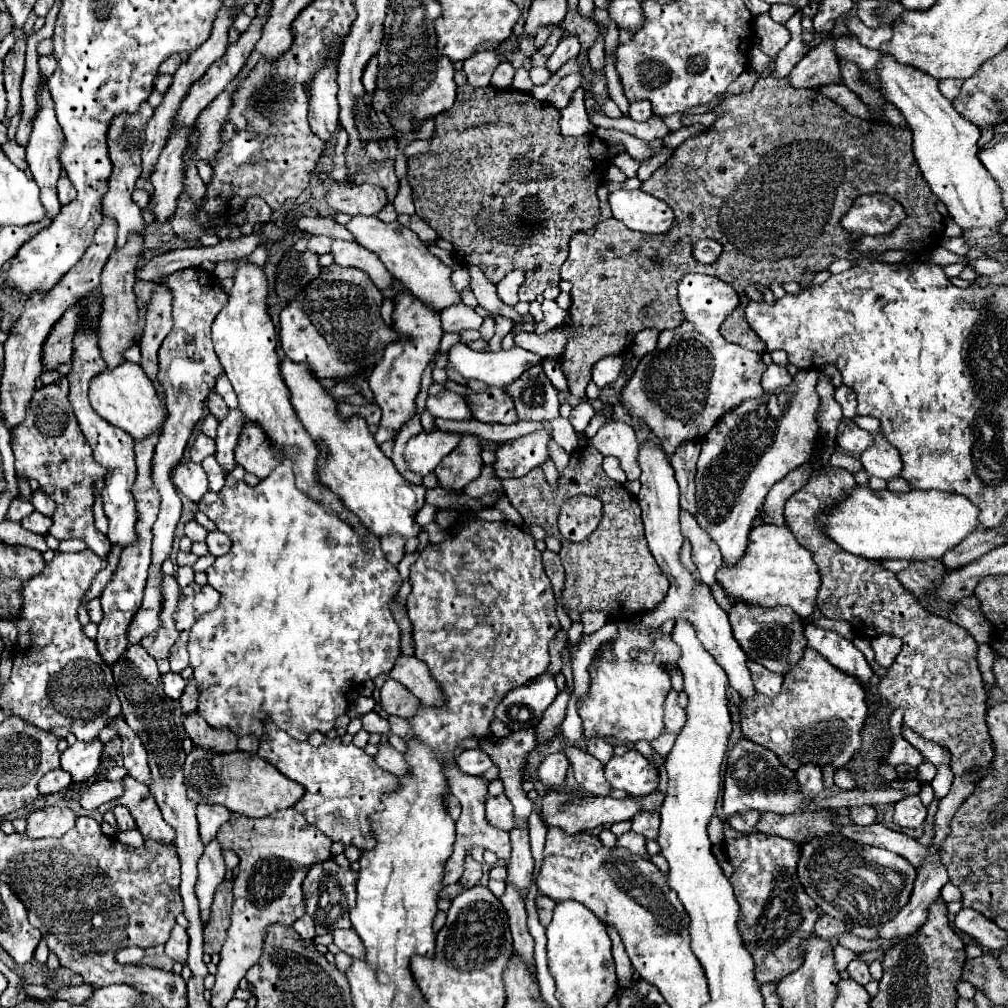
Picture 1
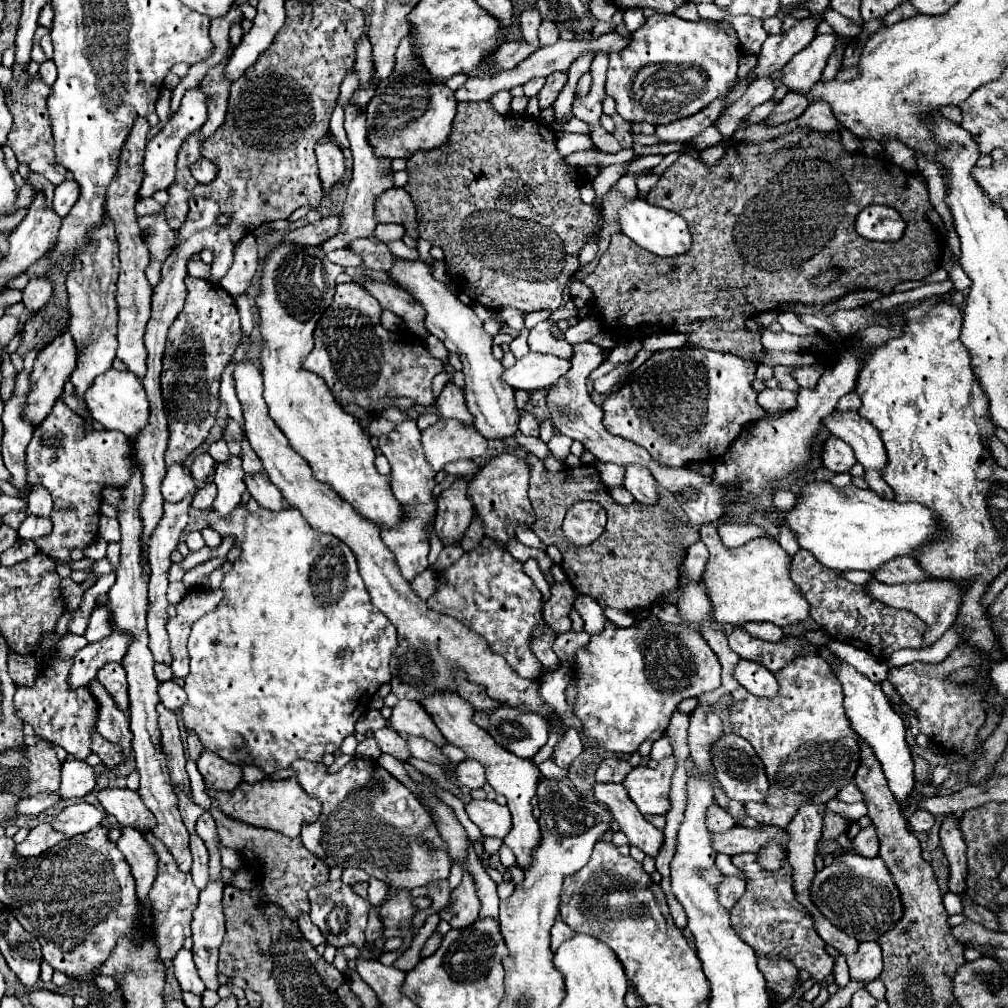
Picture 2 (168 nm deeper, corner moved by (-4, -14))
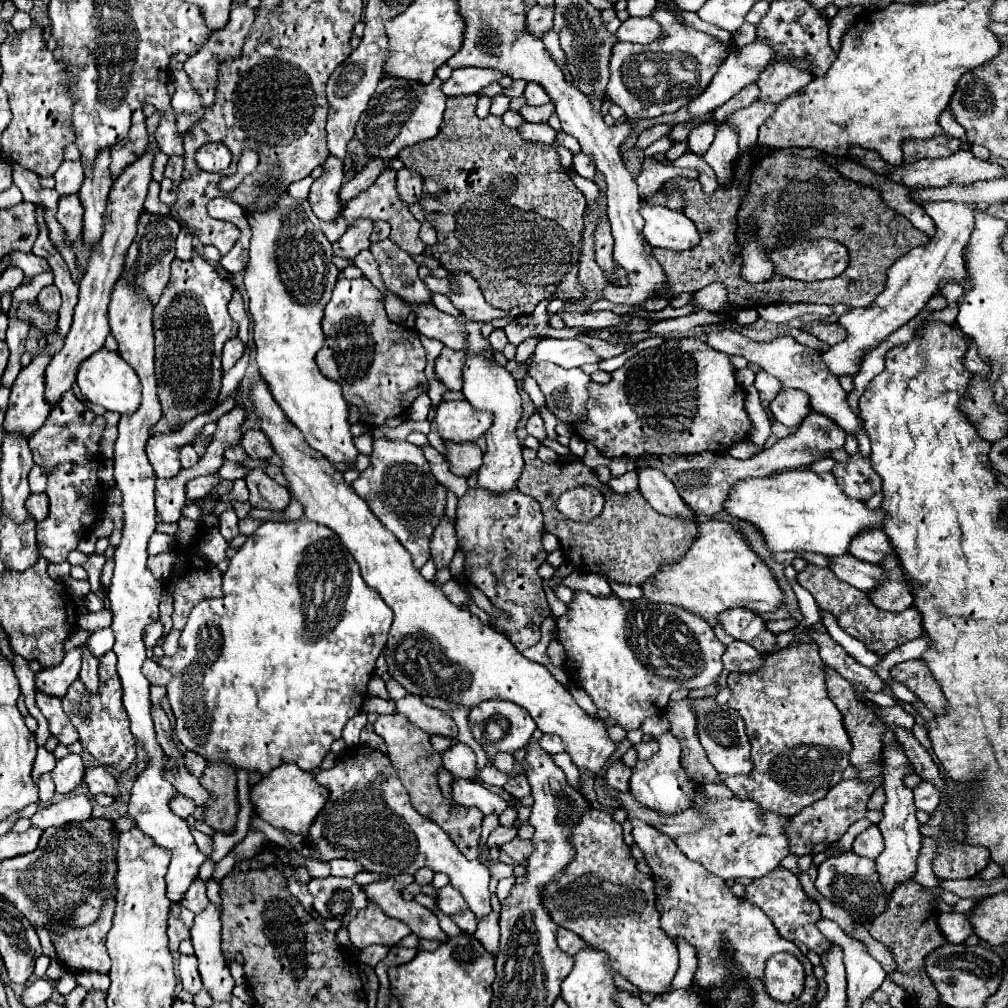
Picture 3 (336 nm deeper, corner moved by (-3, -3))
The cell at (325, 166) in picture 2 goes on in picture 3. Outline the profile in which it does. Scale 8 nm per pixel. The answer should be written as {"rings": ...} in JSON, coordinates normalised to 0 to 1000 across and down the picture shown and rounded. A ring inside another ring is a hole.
{"rings":[[[325,153],[321,159],[321,171],[315,179],[312,179],[308,187],[306,200],[310,204],[310,210],[319,218],[331,218],[337,210],[335,204],[335,188],[339,185],[341,177],[341,163],[337,157]]]}

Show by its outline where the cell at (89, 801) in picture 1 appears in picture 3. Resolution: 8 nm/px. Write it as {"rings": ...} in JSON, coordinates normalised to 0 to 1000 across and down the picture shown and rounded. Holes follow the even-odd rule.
{"rings":[[[67,788],[58,792],[46,802],[40,802],[30,813],[36,821],[46,823],[48,819],[63,819],[67,815],[87,813],[91,808],[91,794],[87,790]]]}

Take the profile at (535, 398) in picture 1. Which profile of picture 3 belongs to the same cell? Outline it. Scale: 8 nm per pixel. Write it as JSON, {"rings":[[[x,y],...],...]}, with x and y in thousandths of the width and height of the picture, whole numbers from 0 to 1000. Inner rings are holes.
{"rings":[[[532,409],[524,415],[522,419],[522,427],[526,433],[532,433],[534,437],[540,437],[542,435],[542,429],[540,429],[540,419],[538,419],[538,413]]]}

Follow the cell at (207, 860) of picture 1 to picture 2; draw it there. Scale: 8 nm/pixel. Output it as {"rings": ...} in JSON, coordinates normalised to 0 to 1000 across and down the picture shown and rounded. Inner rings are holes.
{"rings":[[[209,874],[197,888],[197,896],[191,904],[191,951],[197,961],[197,969],[209,983],[217,981],[215,973],[215,945],[223,928],[223,908],[219,900],[221,876]]]}

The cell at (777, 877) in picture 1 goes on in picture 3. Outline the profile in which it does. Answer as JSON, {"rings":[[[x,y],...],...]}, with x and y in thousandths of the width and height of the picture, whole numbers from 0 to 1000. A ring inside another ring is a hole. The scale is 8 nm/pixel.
{"rings":[[[774,859],[774,861],[766,863],[762,869],[748,873],[744,879],[740,879],[740,887],[736,889],[736,893],[756,901],[758,907],[768,915],[768,919],[776,931],[780,931],[788,937],[796,935],[802,938],[804,944],[810,944],[813,948],[817,944],[821,944],[821,940],[825,938],[825,937],[821,937],[821,931],[817,931],[810,919],[810,915],[815,911],[812,897],[800,889],[800,885],[794,879],[792,869],[786,867],[784,863]]]}

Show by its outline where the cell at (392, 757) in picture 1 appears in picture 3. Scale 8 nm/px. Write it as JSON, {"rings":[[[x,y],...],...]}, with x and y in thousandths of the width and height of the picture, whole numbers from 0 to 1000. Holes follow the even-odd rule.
{"rings":[[[447,877],[442,878],[435,885],[435,901],[444,907],[458,923],[470,925],[474,911],[464,901],[456,885]]]}

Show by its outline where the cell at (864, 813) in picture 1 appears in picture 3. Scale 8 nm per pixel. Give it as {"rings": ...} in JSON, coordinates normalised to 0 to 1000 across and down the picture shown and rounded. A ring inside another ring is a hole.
{"rings":[[[863,819],[855,827],[851,827],[845,837],[845,843],[853,849],[871,851],[873,845],[877,843],[877,835],[875,835],[875,827],[873,827],[871,819]]]}

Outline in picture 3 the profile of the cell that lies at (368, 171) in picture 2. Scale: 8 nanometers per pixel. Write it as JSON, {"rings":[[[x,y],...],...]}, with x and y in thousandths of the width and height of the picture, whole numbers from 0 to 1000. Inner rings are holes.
{"rings":[[[365,216],[351,218],[351,222],[341,230],[341,234],[329,242],[331,254],[351,256],[353,250],[367,244],[367,232],[369,232],[369,218]]]}

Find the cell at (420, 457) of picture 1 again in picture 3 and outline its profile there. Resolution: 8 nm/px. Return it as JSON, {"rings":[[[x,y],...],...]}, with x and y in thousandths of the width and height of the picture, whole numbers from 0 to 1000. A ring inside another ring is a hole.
{"rings":[[[450,397],[437,399],[429,419],[438,437],[460,440],[472,438],[486,425],[488,413],[484,413],[484,409],[468,407],[462,397]]]}

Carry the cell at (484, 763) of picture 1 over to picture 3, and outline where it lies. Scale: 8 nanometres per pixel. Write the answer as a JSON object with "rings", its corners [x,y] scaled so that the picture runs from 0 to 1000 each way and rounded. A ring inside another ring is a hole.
{"rings":[[[452,736],[446,744],[438,748],[438,758],[446,768],[454,772],[468,774],[472,770],[472,748],[458,736]]]}

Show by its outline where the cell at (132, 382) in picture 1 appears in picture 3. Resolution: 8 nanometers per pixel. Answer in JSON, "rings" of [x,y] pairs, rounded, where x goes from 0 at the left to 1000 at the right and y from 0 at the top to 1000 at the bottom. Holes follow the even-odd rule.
{"rings":[[[101,345],[99,349],[91,351],[91,355],[81,359],[75,379],[85,397],[103,403],[105,407],[111,407],[117,411],[131,411],[139,401],[139,377],[133,365],[117,349],[107,349]]]}

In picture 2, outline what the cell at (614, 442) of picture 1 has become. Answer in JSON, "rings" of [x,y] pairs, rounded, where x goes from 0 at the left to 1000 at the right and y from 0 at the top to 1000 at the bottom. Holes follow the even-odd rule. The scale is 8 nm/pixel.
{"rings":[[[622,461],[620,463],[620,479],[618,483],[638,501],[652,501],[654,489],[652,489],[652,477],[644,469],[642,463],[636,461]]]}

